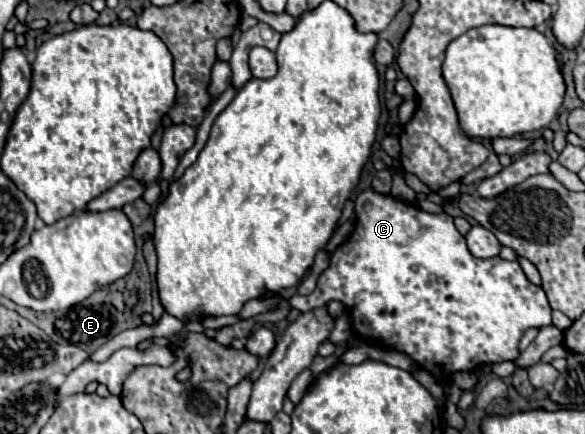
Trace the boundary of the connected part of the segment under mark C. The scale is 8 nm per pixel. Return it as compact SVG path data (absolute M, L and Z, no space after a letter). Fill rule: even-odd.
M374 188L358 194L356 228L332 254L328 268L318 276L316 290L310 296L292 296L290 304L300 312L310 312L330 300L338 300L348 308L354 336L368 342L382 342L410 356L442 384L448 384L456 372L474 372L480 364L516 360L524 332L532 326L540 328L552 324L552 308L544 290L526 278L518 262L474 258L450 214L428 214L390 194L380 194Z

